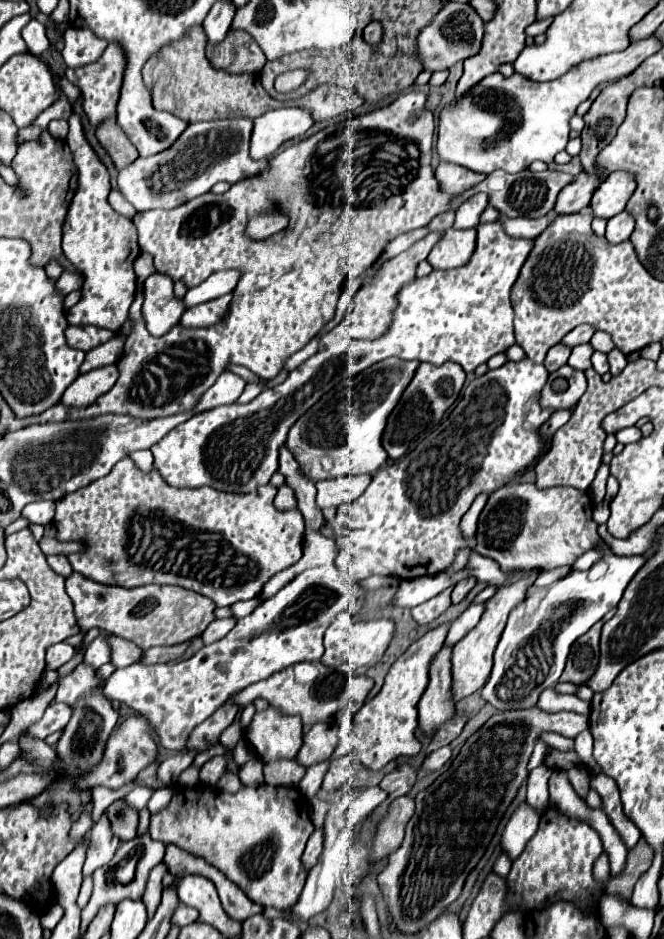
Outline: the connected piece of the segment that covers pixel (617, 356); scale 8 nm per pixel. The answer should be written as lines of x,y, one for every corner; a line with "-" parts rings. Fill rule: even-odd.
613,349
611,353
607,353
607,357
609,357
609,365
611,365
611,375
617,377
625,369
627,359
625,359
625,355
619,349

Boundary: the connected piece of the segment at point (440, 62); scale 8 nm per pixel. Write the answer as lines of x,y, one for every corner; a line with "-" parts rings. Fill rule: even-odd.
449,1
441,9
441,13
435,15
435,21
419,33
419,41
417,41
419,59
423,61
423,67
429,71
449,69
457,61
465,61
465,59
469,59
481,51
483,33
485,33
485,23
475,13
475,9
471,5

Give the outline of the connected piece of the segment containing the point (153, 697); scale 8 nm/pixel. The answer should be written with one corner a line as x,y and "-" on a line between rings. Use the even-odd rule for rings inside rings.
323,565
315,569
307,569
283,589
279,589
271,599
257,605
257,609
237,619
237,625
219,641
201,647
193,657
169,663
155,663
155,665
129,665
117,669
103,687
103,693
119,703
125,703
129,709
137,711
147,719
157,735
157,743
165,749
173,751
187,751
187,739
191,731
205,721
215,709
219,709
227,699
243,691
245,687
271,677
277,671
287,669
289,665
301,661
319,661
323,655
323,633
337,617
337,613
345,611
357,599
357,587
347,583
347,579
337,571
335,565

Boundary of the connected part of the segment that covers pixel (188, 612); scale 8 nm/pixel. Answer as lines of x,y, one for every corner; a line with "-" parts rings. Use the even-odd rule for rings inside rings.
71,573
69,577
65,577
65,591
75,605
75,617
79,625
79,633
67,639
67,643
75,647
75,655
71,659
73,667
83,661
85,649
79,647
79,641
93,627
133,641
145,651
155,645
177,645
191,641
199,637
215,619
215,603
211,599
175,585
143,585
135,589
103,587
85,579
81,573

